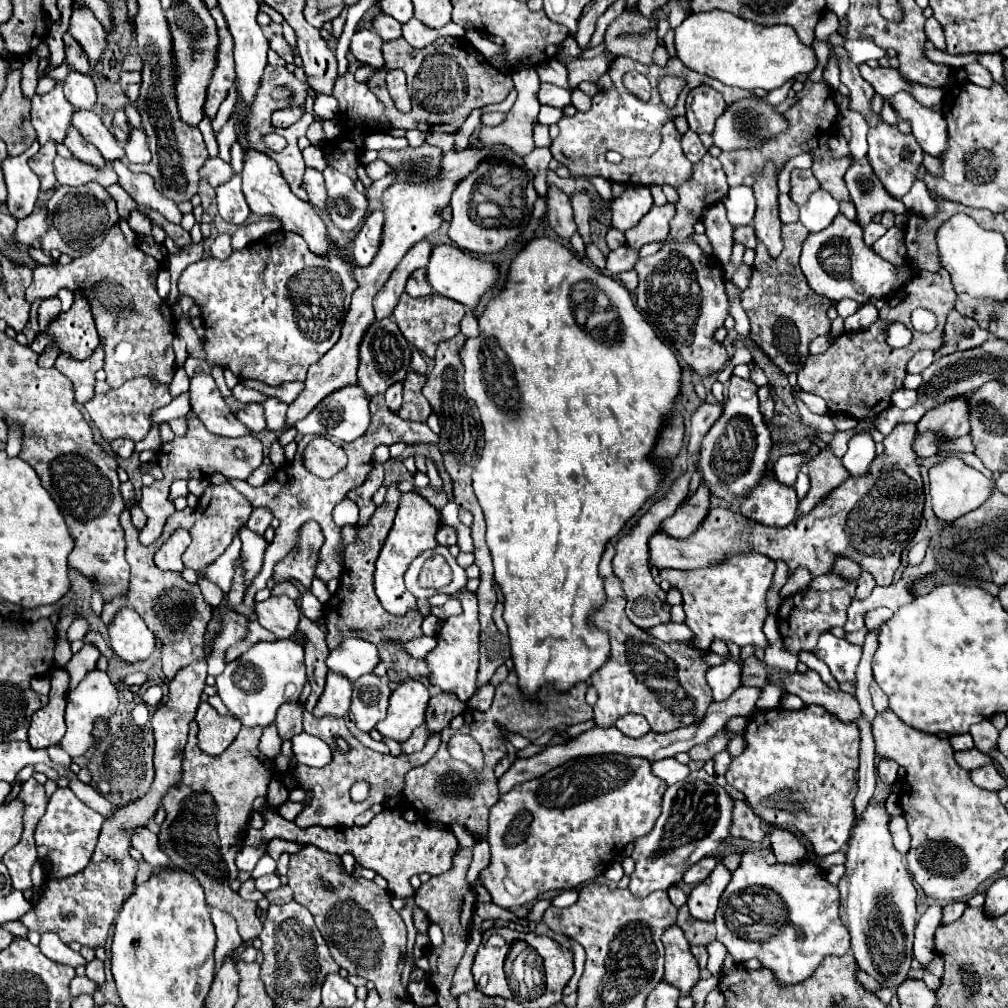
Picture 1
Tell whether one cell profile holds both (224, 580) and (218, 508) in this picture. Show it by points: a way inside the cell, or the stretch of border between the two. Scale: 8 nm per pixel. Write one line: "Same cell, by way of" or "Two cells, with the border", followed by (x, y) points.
Two cells, with the border (205, 570), (208, 565), (211, 565), (224, 553), (230, 546), (230, 543), (232, 543), (236, 533), (240, 530)

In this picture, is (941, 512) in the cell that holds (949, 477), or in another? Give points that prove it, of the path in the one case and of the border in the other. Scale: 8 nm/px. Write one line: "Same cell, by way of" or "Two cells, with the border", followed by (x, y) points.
Same cell, by way of (945, 495)

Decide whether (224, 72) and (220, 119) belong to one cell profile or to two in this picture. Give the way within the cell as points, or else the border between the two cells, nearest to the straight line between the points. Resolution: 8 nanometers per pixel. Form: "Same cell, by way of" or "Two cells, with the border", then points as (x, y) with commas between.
Two cells, with the border (212, 121), (215, 119), (220, 105), (227, 98), (228, 93), (234, 83)

